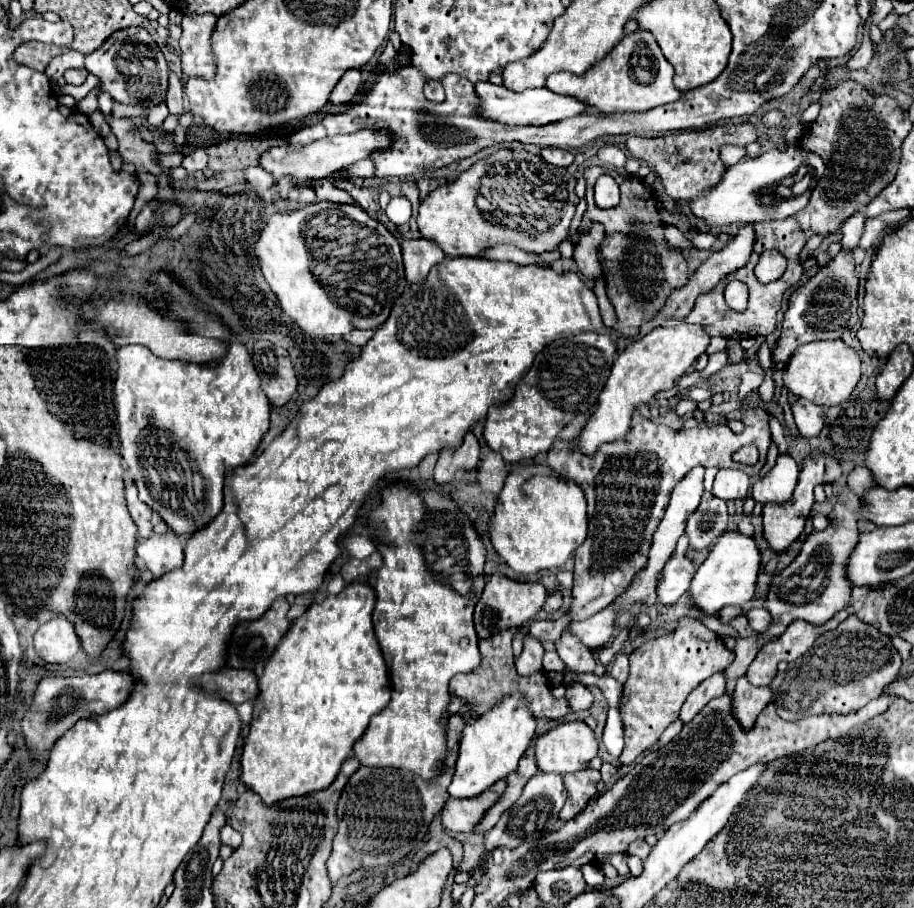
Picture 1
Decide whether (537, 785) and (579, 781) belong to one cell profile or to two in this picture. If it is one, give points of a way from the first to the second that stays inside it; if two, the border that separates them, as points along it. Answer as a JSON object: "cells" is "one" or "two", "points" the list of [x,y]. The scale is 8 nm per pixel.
{"cells":"two","points":[[563,775],[563,783],[567,790],[566,803],[559,813],[560,820],[563,823]]}

